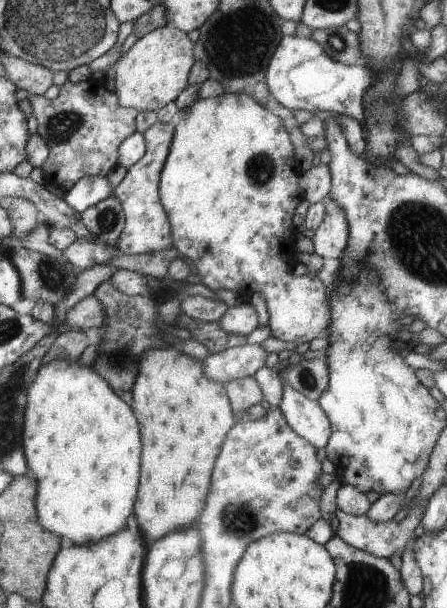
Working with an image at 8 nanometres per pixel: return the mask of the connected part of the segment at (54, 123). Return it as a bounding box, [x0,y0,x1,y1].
[16,77,139,192]

